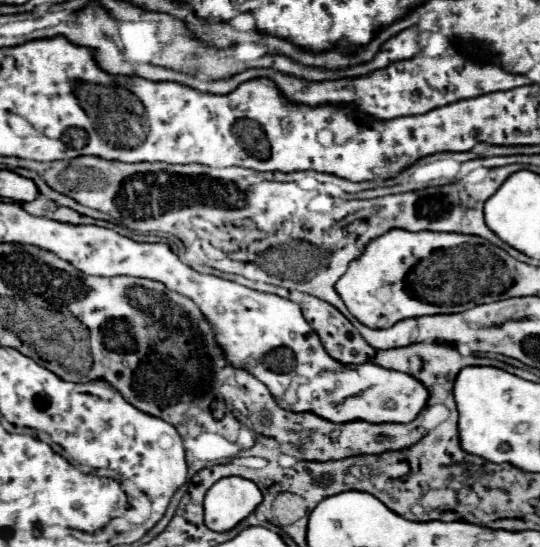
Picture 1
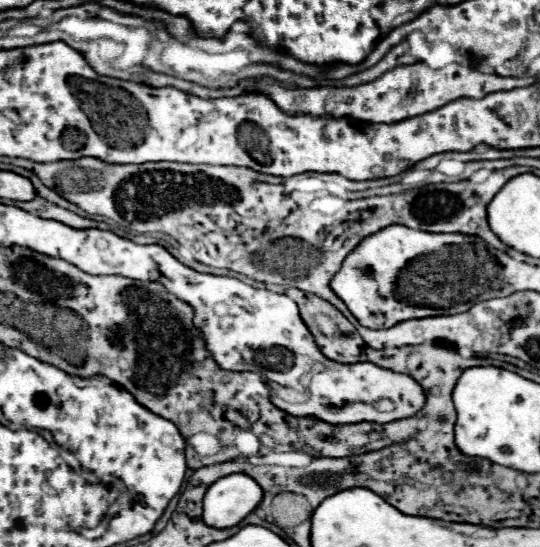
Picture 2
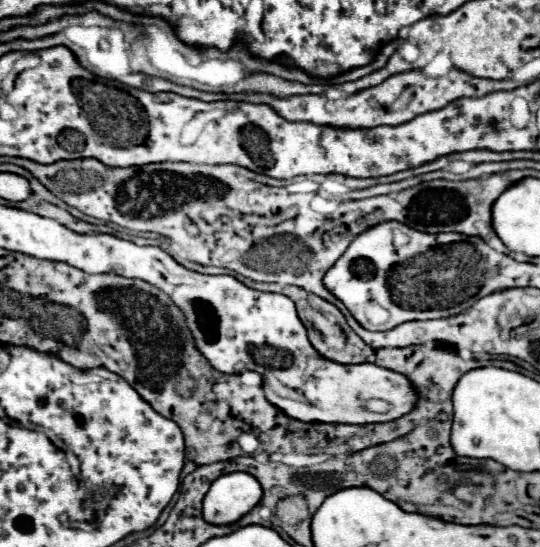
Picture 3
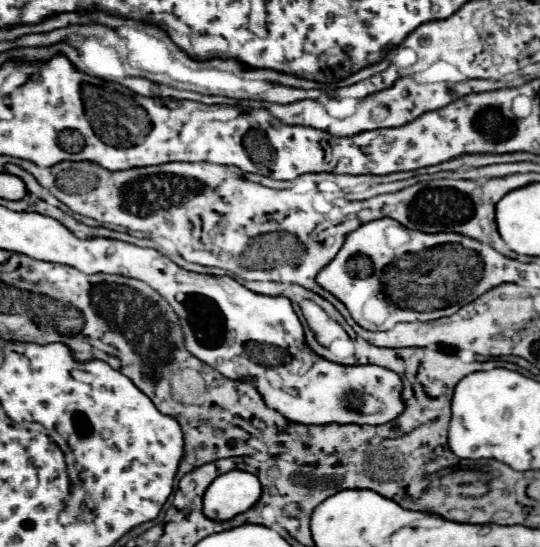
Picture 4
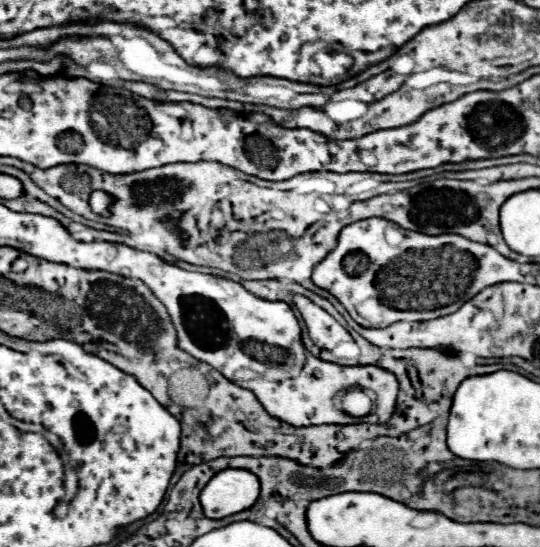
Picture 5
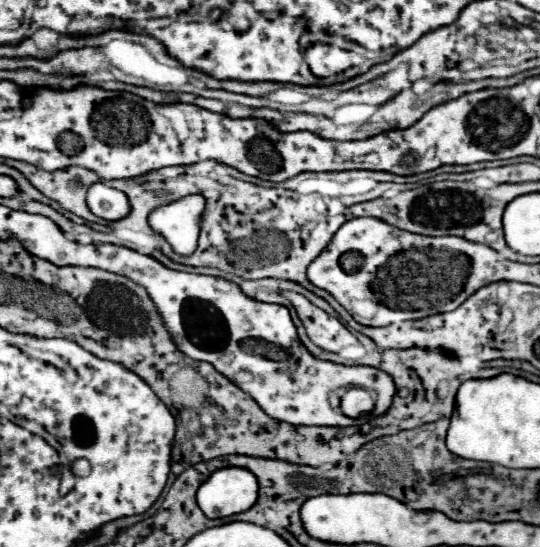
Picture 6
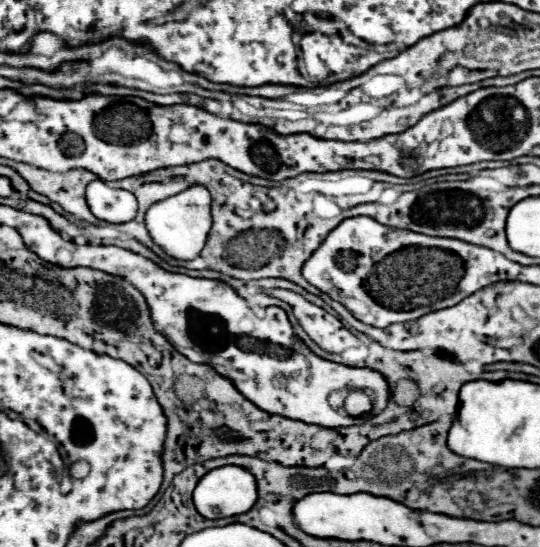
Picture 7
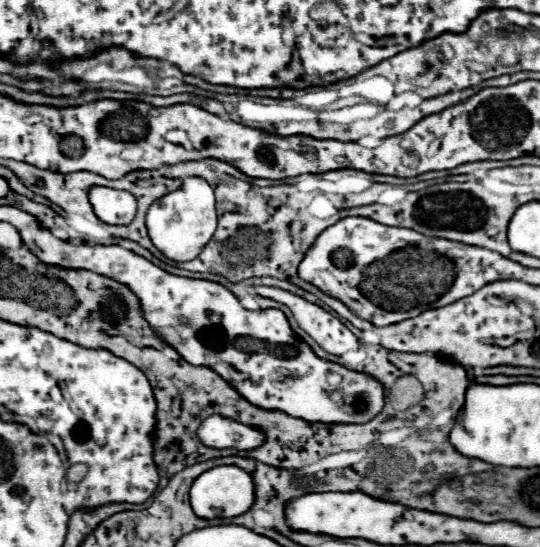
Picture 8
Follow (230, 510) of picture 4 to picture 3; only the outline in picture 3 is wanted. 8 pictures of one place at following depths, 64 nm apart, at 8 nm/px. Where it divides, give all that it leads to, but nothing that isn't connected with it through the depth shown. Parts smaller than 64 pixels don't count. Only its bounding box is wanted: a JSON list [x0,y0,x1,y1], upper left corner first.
[202,472,262,526]

